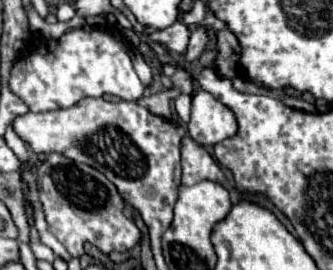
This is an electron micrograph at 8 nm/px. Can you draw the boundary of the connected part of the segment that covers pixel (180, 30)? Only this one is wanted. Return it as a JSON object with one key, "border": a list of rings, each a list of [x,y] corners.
{"border":[[[176,21],[174,25],[170,25],[168,29],[164,29],[162,33],[152,33],[150,35],[154,41],[166,45],[170,49],[170,53],[184,53],[188,47],[188,39],[190,39],[190,29],[188,25],[184,25],[182,21]]]}

